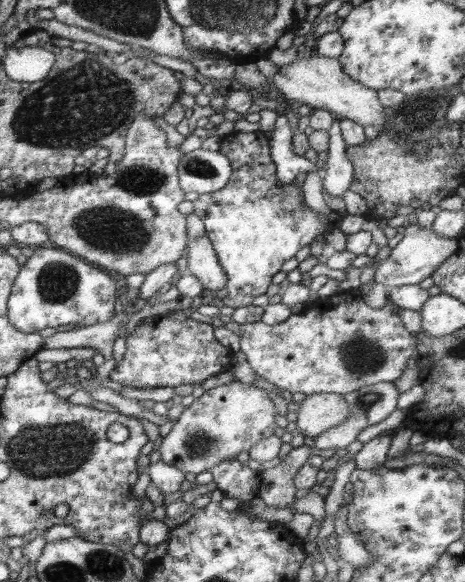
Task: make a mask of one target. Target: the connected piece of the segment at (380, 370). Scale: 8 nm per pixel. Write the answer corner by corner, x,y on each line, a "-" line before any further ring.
356,288
356,290
350,290
350,292
341,292
330,296
329,298
319,299
314,302
298,314
291,314
291,316
285,321
278,324
269,325
260,320
258,322
250,322
240,325
240,351
242,351
250,364
250,367
254,370
257,377
262,377
267,383
282,388
282,390
288,390
292,394
295,392
303,392
306,395
316,395
318,393
334,393
339,395
345,395
350,392
357,391
359,388
366,385
376,385
382,382
394,383
394,381
400,376
407,367
408,360
417,355
416,342
419,342
420,335
413,333
405,327
402,323
402,318
399,316
401,309
392,301
387,300
386,304
382,308
371,308
364,302
362,288

